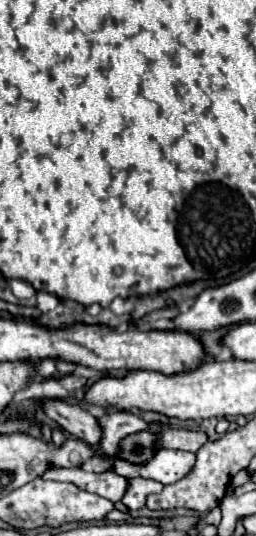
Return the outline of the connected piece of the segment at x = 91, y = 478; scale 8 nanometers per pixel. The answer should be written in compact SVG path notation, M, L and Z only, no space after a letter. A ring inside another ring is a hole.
M55 468L43 474L43 478L57 480L57 482L71 482L81 490L93 492L111 502L119 502L125 494L125 478L115 472L85 472L81 468Z

